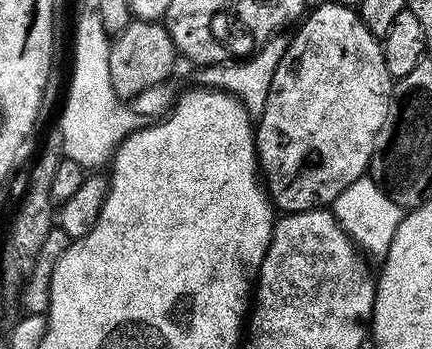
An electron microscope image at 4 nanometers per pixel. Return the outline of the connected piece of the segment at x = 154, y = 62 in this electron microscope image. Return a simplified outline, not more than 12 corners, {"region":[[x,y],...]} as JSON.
{"region":[[132,20],[110,42],[116,95],[162,86],[177,59],[166,24]]}

